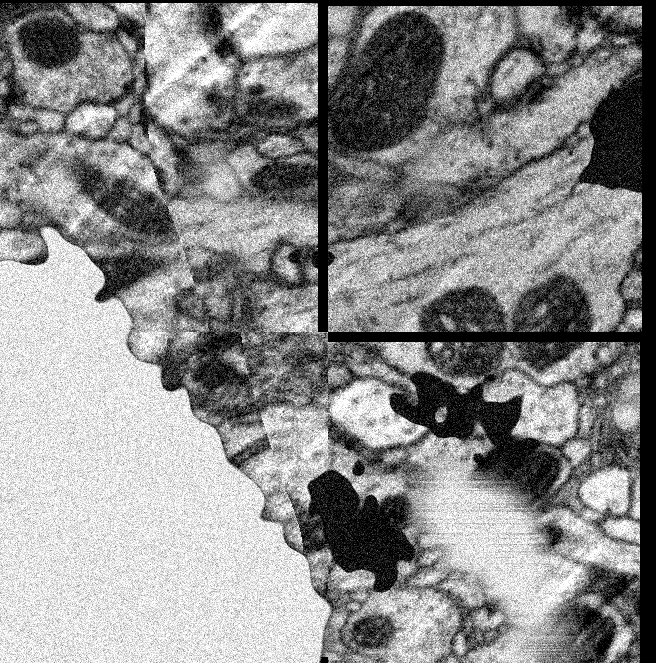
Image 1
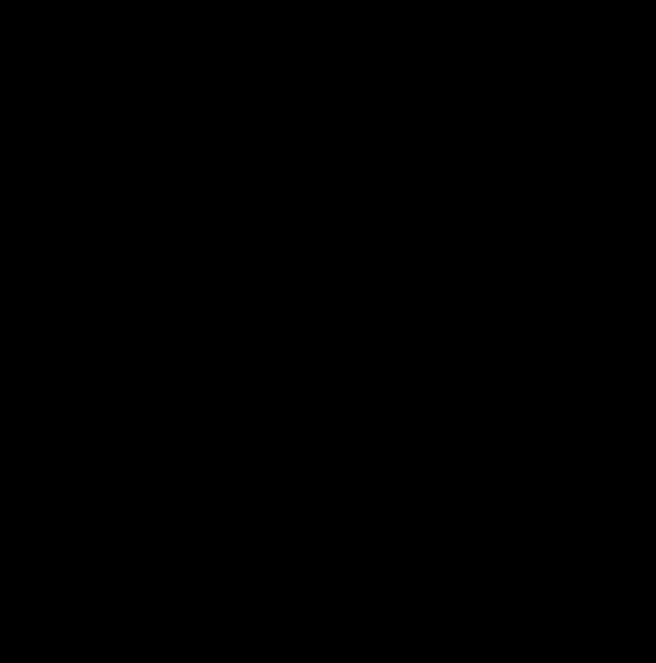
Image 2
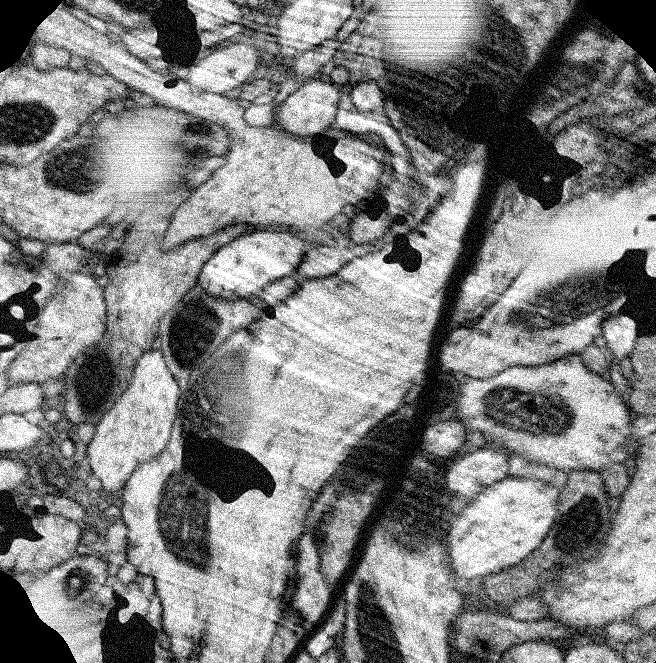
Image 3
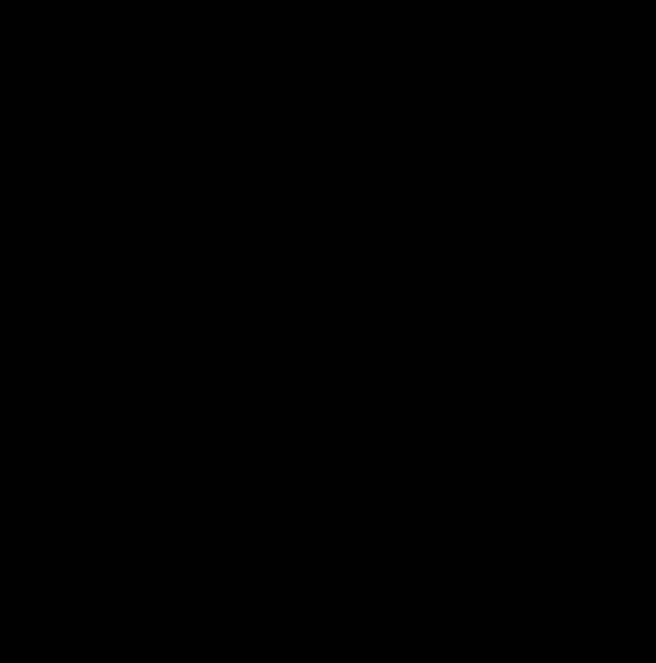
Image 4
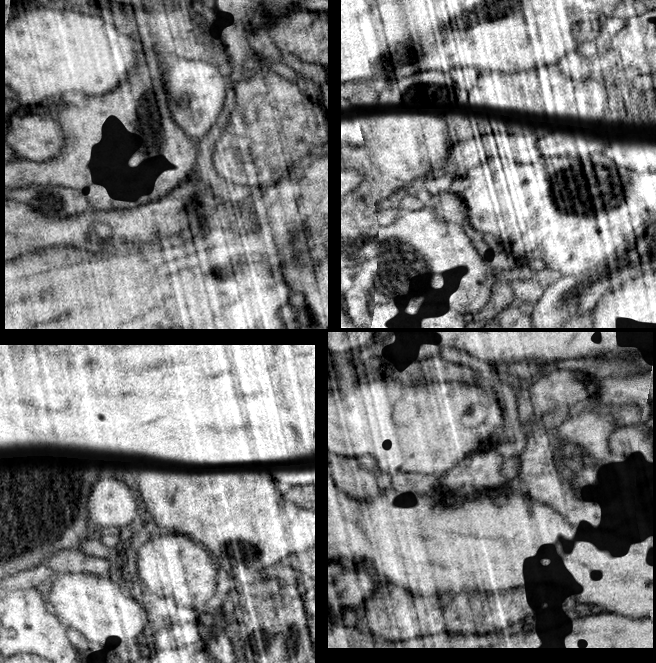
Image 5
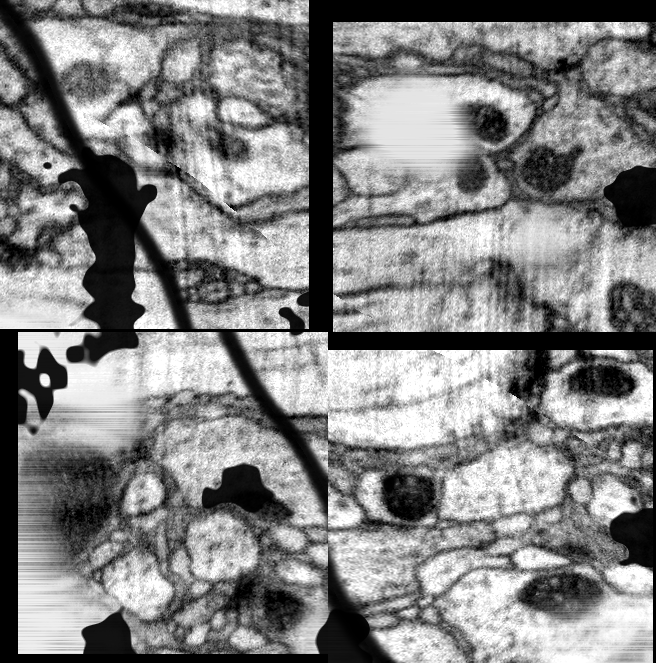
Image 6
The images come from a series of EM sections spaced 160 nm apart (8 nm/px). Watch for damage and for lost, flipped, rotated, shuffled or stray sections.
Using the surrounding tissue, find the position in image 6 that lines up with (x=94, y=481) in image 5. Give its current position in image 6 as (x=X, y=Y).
(x=142, y=477)

